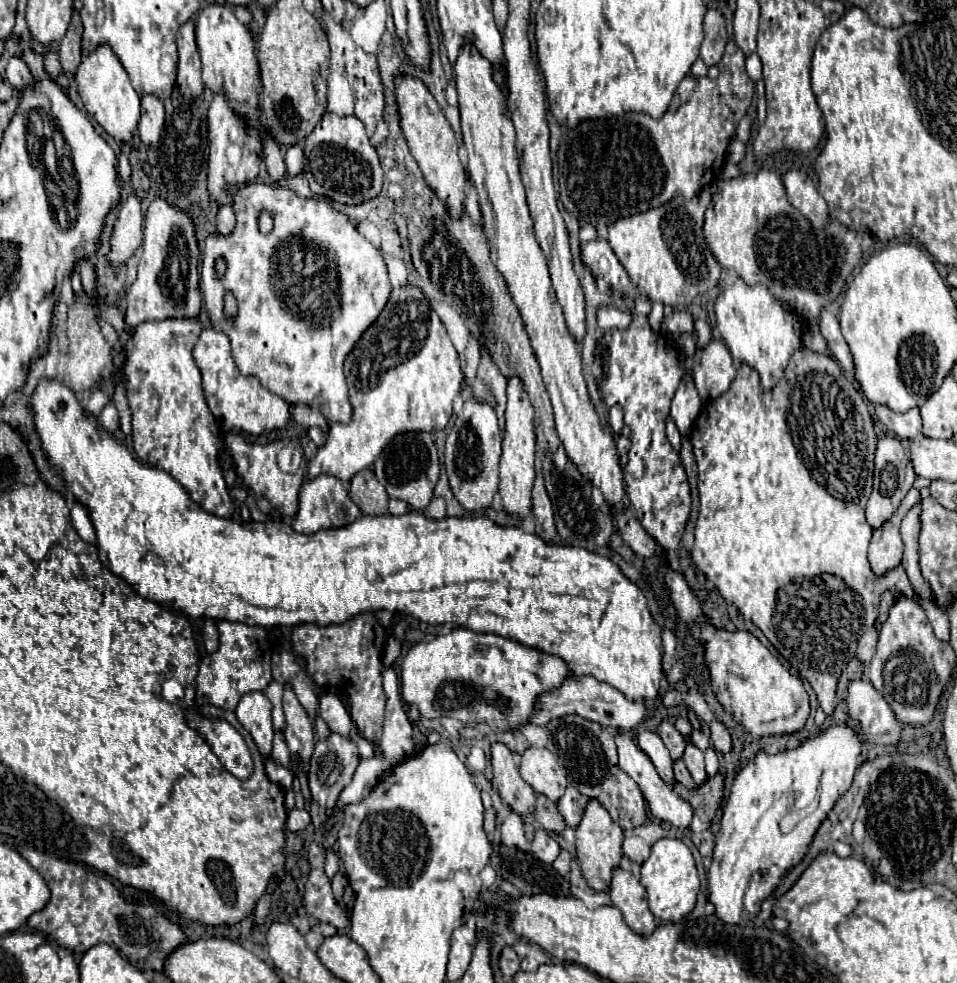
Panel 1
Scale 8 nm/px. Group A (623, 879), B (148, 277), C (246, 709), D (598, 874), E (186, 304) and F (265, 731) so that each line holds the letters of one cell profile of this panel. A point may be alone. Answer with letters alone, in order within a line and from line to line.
A
B E
C F
D

